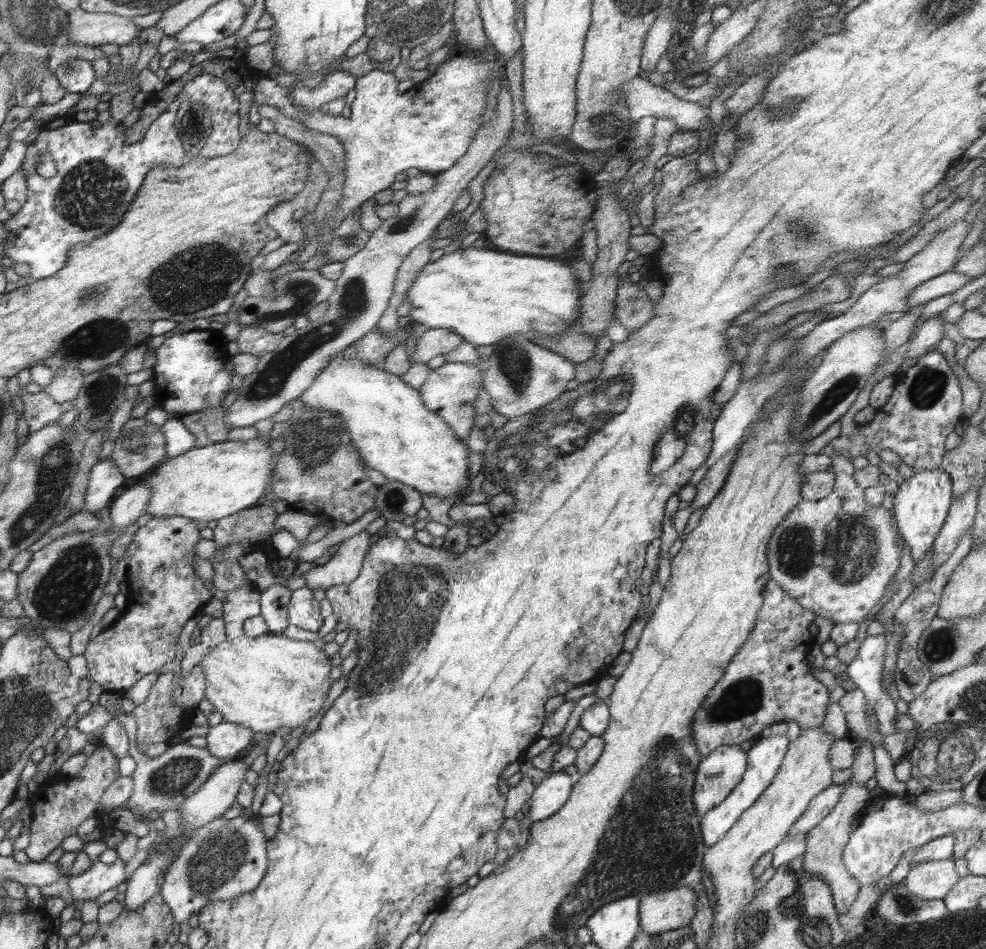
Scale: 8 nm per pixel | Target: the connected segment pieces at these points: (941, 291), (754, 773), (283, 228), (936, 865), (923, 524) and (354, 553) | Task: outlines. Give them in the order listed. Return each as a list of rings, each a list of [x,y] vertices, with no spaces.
[[[954,271],[936,276],[930,281],[920,284],[920,287],[911,292],[911,298],[907,300],[907,310],[914,305],[924,305],[934,298],[953,294],[970,281],[970,276],[964,276],[964,274],[958,274]]]
[[[786,733],[771,738],[758,739],[757,742],[746,753],[747,766],[740,784],[721,802],[720,805],[710,809],[710,812],[703,816],[699,822],[702,826],[703,840],[708,847],[719,842],[738,823],[740,817],[754,803],[758,802],[763,792],[774,782],[776,775],[782,769],[784,756],[791,745],[791,738]]]
[[[315,175],[310,178],[305,185],[305,190],[294,196],[290,201],[280,202],[272,211],[266,214],[266,222],[280,234],[280,240],[287,244],[302,243],[306,239],[305,232],[302,230],[300,221],[296,222],[292,218],[294,212],[303,209],[310,200],[310,188],[312,188]]]
[[[952,858],[915,864],[904,879],[910,892],[926,900],[943,900],[961,878]]]
[[[941,468],[936,470],[921,470],[911,478],[904,479],[896,495],[893,497],[893,512],[895,528],[911,548],[914,562],[920,562],[934,547],[935,539],[939,536],[943,524],[949,515],[948,511],[953,501],[952,481],[947,472]]]
[[[365,529],[337,545],[338,550],[326,564],[316,565],[301,576],[307,580],[307,587],[326,591],[333,586],[350,584],[356,580],[369,551],[371,536]]]

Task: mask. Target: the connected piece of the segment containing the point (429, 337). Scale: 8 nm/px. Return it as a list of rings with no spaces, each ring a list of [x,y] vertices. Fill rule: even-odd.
[[[444,328],[429,329],[419,337],[414,354],[409,356],[412,362],[428,362],[432,358],[440,355],[448,355],[463,344],[464,338],[452,330]]]

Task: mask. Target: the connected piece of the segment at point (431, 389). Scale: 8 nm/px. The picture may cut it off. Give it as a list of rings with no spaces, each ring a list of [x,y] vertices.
[[[447,362],[429,371],[428,378],[420,387],[420,392],[427,407],[435,413],[439,413],[455,435],[461,441],[466,441],[472,431],[474,416],[477,416],[475,400],[482,389],[482,372],[478,365]]]

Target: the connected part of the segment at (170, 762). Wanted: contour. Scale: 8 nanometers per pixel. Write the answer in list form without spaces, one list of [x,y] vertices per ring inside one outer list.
[[[182,741],[171,746],[156,758],[148,758],[142,750],[130,746],[130,757],[136,761],[136,770],[130,779],[133,781],[133,789],[124,808],[130,810],[134,816],[144,813],[144,822],[149,822],[147,816],[152,810],[162,814],[167,810],[180,810],[185,800],[195,794],[220,767],[231,760],[220,759],[211,753],[208,748],[196,748]]]

